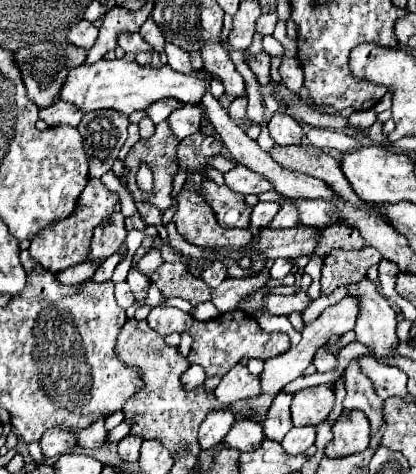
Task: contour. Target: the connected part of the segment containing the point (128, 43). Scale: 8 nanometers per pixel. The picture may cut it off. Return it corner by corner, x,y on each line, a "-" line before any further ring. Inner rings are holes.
121,33
117,37
119,47
125,49
125,53
141,53
141,51
149,51
153,49
147,41
143,41
143,37
139,33

